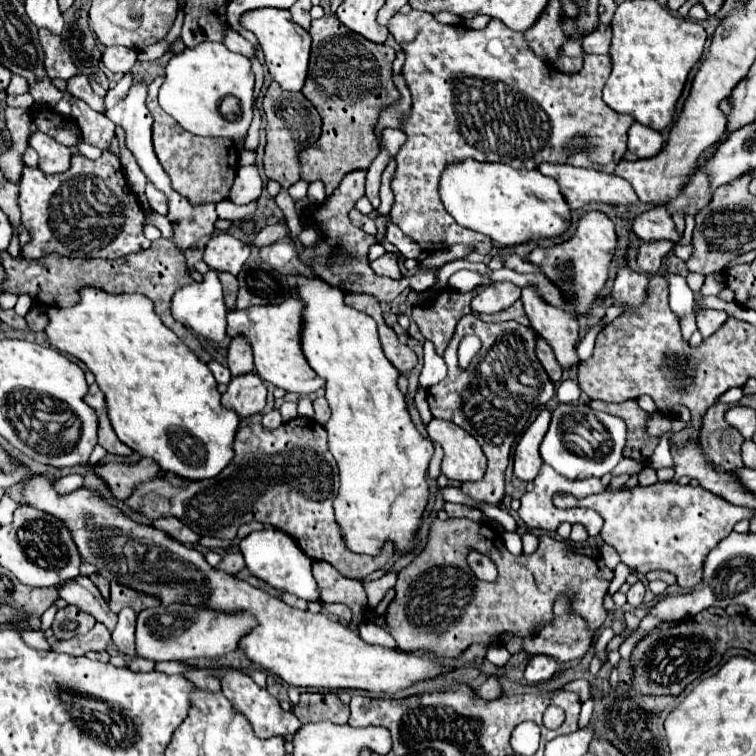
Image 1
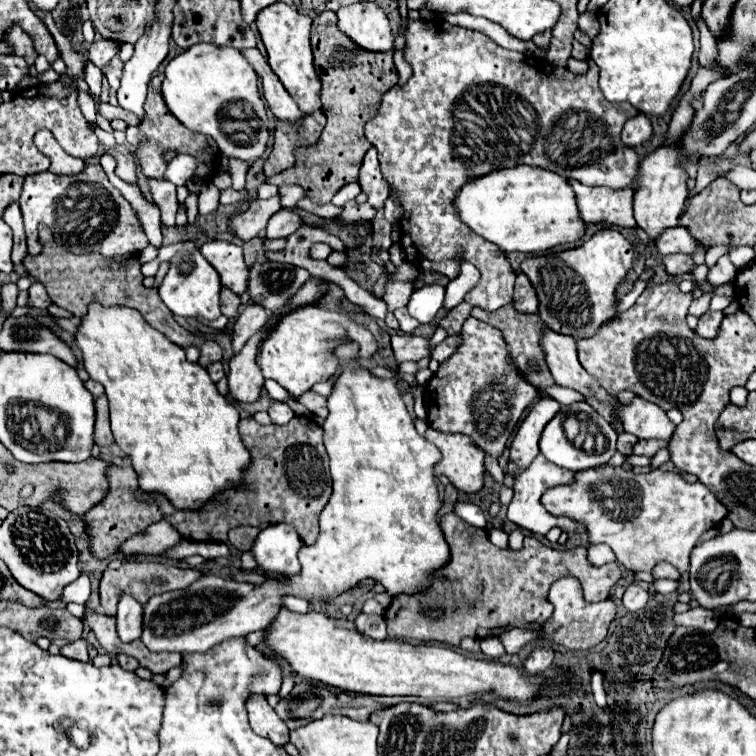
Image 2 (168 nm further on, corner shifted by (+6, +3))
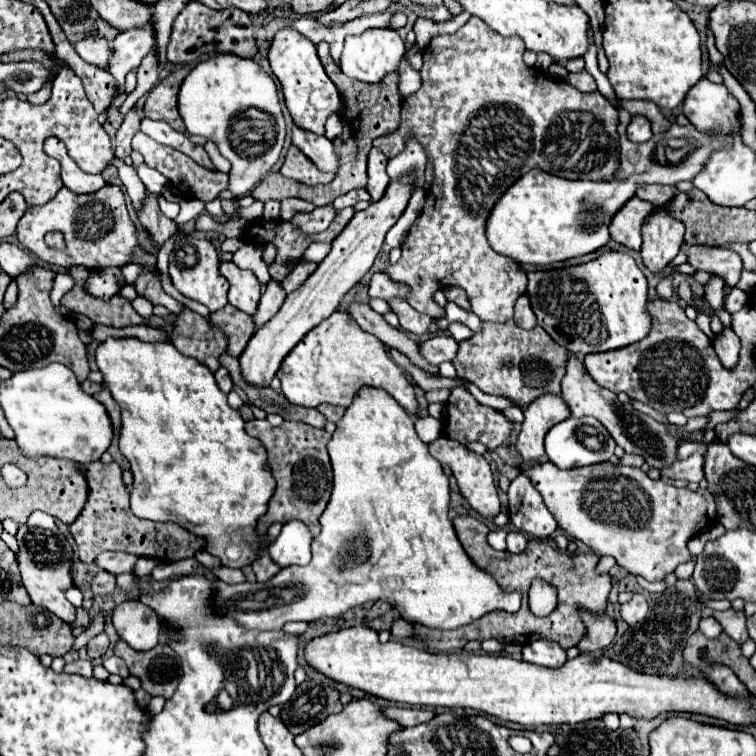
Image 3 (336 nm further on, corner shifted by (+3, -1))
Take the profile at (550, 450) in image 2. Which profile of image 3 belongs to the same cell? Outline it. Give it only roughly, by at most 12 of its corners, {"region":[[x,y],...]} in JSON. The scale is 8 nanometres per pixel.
{"region":[[570,416],[545,436],[563,470],[607,462],[615,440],[599,420]]}

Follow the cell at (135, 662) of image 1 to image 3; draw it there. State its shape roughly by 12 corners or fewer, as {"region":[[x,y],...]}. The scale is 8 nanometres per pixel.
{"region":[[117,656],[105,658],[103,666],[109,674],[129,676],[127,666]]}

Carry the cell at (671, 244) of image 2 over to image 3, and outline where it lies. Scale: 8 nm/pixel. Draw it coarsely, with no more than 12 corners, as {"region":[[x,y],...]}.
{"region":[[683,246],[689,264],[737,284],[743,260],[733,250]]}

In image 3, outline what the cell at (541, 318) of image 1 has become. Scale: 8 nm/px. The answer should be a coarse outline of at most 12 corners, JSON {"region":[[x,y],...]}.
{"region":[[573,354],[563,378],[571,414],[597,418],[649,468],[677,462],[679,438],[599,388]]}

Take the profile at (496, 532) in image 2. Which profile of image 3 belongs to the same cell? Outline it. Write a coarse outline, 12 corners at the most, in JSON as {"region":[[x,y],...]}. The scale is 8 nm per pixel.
{"region":[[493,528],[487,534],[489,546],[495,550],[505,550],[503,528]]}

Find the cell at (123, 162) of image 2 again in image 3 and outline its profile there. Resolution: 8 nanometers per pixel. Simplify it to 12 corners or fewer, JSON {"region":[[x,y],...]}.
{"region":[[147,194],[139,222],[157,250],[177,232],[161,214],[157,198]]}

